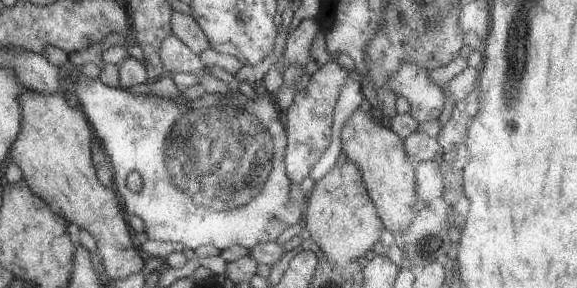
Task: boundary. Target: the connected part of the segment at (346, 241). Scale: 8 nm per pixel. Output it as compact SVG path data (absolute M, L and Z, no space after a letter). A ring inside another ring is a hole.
M349 161L335 163L305 195L301 209L301 227L307 231L307 239L317 243L325 259L335 263L339 269L363 257L385 233L385 227L377 217L377 209L363 185L363 175L359 173L359 167Z

